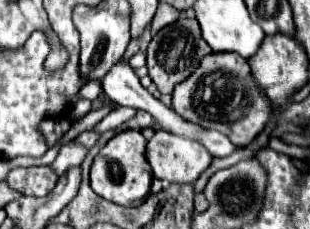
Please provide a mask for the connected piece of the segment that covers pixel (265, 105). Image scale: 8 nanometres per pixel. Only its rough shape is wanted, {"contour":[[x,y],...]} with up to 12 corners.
{"contour":[[212,53],[172,109],[246,147],[270,119],[246,59]]}

